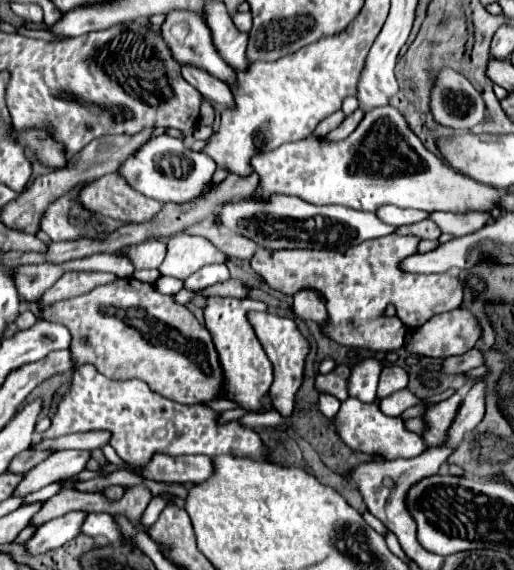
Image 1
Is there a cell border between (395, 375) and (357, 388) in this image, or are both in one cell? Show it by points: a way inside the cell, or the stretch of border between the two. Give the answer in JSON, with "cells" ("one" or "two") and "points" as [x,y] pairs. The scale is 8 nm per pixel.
{"cells":"two","points":[[377,397],[379,377],[381,371],[383,370],[384,364]]}

